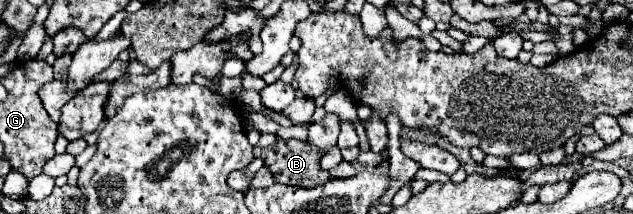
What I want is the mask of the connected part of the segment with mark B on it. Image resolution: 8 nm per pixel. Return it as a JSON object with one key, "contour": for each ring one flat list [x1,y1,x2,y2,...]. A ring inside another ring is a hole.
{"contour":[[282,140,268,150,264,158,266,168,272,172,278,184,314,188,330,180,328,172,320,168,320,156,310,148,308,142,300,140]]}

